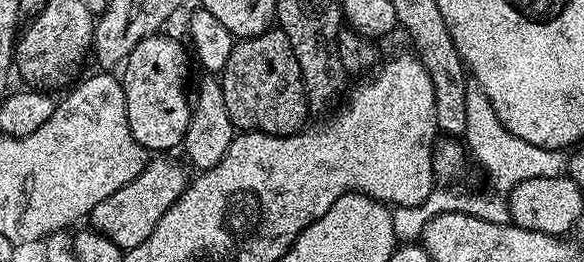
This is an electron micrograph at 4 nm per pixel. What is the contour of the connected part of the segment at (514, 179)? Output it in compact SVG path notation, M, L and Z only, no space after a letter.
M478 86L468 87L465 94L465 144L470 159L474 163L476 160L487 171L492 186L503 194L510 193L516 184L534 176L561 176L565 172L565 156L562 151L533 146L533 142L525 142L525 138L509 134L509 130L501 126L489 98L485 98Z

